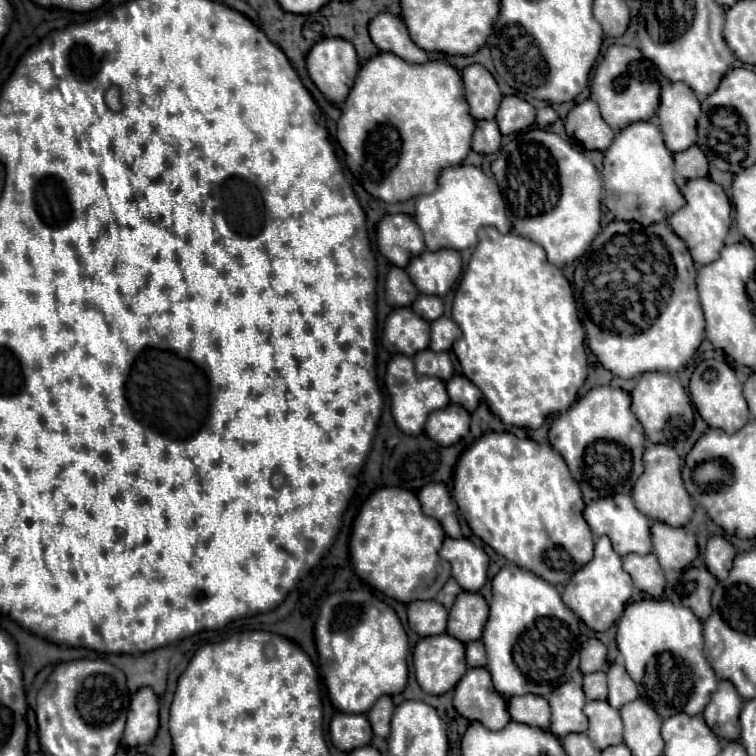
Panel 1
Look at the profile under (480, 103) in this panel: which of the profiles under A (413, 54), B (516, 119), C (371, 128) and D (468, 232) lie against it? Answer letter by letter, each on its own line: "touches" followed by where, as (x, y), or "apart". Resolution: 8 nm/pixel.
A: apart
B: touches (498, 107)
C: touches (465, 96)
D: apart

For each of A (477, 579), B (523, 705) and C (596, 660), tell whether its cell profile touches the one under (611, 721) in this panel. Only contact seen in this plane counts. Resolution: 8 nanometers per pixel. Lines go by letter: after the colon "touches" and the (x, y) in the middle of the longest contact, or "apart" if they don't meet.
A: apart
B: apart
C: apart

